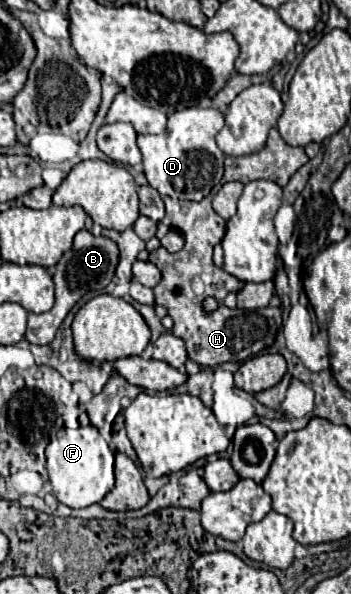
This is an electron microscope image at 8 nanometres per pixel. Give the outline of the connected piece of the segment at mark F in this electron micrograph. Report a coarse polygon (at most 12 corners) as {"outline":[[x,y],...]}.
{"outline":[[93,426],[45,450],[55,498],[71,508],[113,488],[113,452]]}

